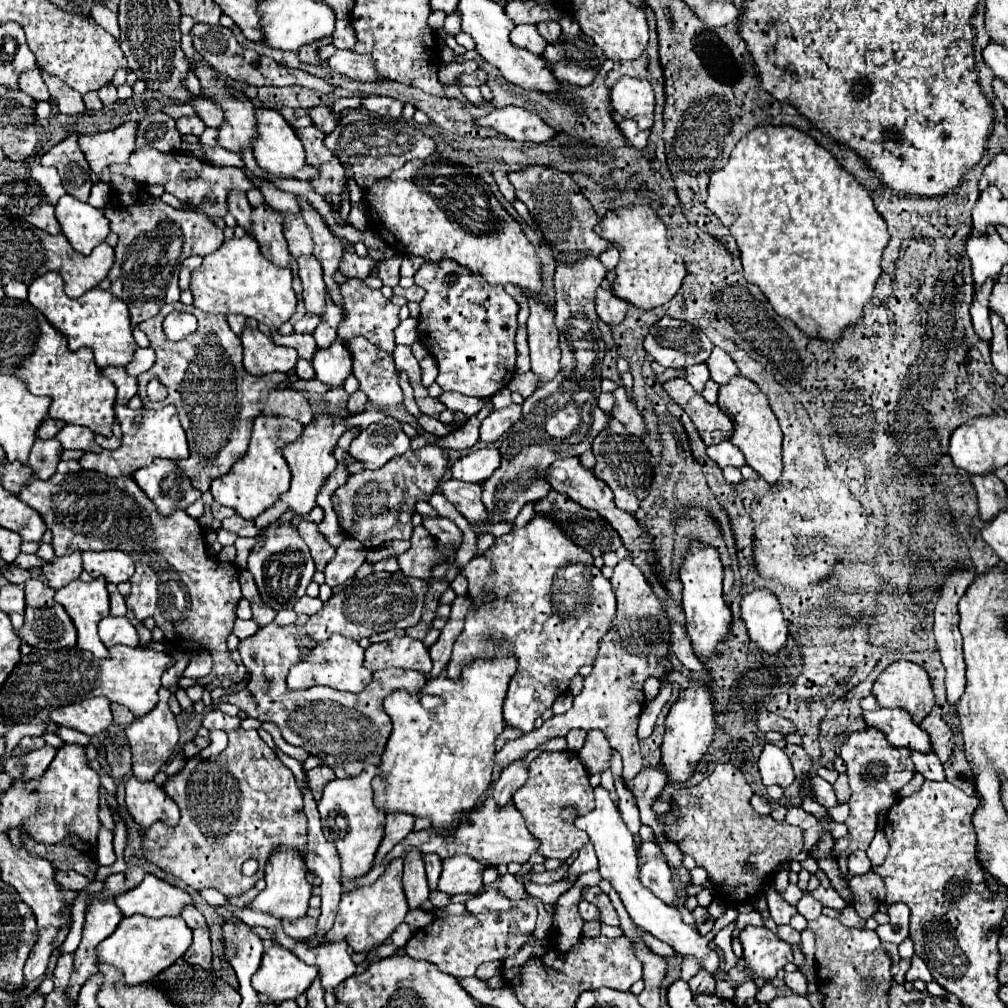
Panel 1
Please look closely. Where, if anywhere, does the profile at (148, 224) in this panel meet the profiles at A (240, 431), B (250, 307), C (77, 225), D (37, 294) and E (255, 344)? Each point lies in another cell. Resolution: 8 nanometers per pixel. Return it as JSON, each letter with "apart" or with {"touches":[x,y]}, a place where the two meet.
{"A":{"touches":[159,311]},"B":{"touches":[212,252]},"C":{"touches":[108,220]},"D":{"touches":[124,302]},"E":"apart"}

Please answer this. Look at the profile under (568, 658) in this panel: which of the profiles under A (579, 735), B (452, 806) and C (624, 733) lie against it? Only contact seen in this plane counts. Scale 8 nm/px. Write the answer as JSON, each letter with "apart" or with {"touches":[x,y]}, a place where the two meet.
{"A":"apart","B":{"touches":[492,655]},"C":{"touches":[611,622]}}

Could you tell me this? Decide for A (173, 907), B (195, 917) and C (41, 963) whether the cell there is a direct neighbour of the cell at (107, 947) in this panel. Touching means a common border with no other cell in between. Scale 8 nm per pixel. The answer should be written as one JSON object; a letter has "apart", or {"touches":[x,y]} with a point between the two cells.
{"A":{"touches":[152,917]},"B":{"touches":[186,923]},"C":"apart"}

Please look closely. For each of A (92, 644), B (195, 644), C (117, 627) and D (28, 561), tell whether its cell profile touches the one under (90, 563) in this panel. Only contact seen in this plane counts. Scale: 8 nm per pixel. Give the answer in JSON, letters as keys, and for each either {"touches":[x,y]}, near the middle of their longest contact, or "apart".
{"A":{"touches":[102,578]},"B":{"touches":[117,550]},"C":"apart","D":"apart"}

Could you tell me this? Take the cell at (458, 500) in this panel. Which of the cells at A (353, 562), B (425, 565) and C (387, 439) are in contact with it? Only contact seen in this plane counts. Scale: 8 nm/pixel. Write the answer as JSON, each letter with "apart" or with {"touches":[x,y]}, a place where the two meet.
{"A":"apart","B":"apart","C":"apart"}

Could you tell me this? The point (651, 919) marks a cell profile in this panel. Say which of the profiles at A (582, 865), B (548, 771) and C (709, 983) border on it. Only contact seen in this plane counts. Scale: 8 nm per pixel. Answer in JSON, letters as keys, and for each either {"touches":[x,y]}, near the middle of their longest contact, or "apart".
{"A":{"touches":[595,853]},"B":{"touches":[593,808]},"C":{"touches":[706,970]}}

